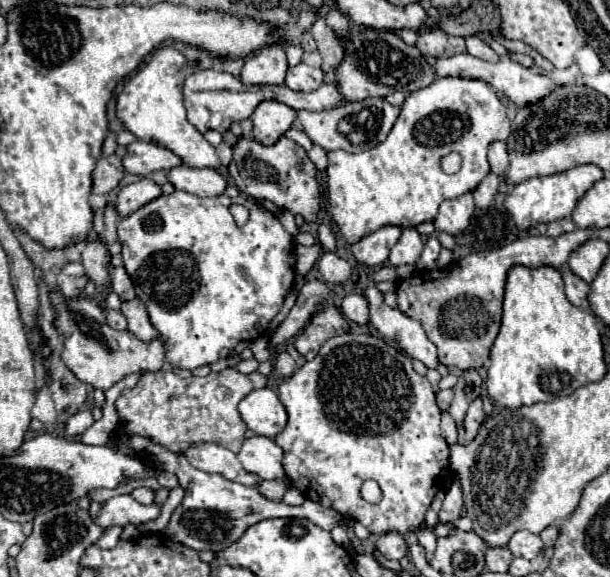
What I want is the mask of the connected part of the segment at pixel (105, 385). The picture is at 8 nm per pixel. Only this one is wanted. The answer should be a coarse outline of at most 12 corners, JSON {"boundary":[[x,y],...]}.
{"boundary":[[50,292],[64,364],[108,390],[156,372],[166,350],[106,324],[84,294]]}

